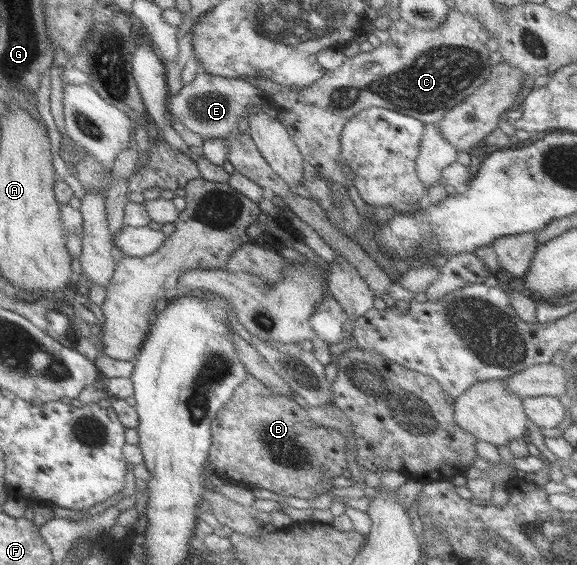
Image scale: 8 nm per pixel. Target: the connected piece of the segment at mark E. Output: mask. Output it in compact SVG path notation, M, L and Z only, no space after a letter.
M207 72L198 73L191 83L182 86L174 96L167 94L165 108L171 122L179 122L185 130L197 134L203 141L223 138L236 129L237 120L247 115L253 106L265 105L267 97L241 77L227 78L213 76Z

